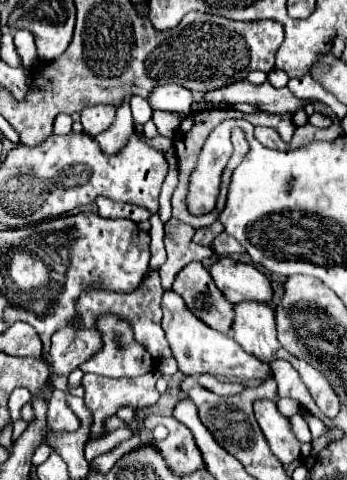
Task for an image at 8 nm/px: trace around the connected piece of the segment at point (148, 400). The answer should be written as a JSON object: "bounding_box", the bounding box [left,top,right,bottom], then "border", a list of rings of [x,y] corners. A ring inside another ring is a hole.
{"bounding_box":[82,369,162,439],"border":[[[154,369],[146,375],[140,375],[140,377],[132,377],[132,379],[126,379],[126,377],[108,379],[108,377],[98,377],[98,375],[84,375],[84,379],[82,379],[82,387],[86,389],[84,403],[86,403],[86,409],[90,409],[90,413],[92,413],[90,439],[104,437],[106,419],[114,417],[120,407],[132,407],[134,411],[142,411],[142,409],[148,409],[154,403],[158,403],[160,393],[156,391],[156,381],[158,381],[160,375],[162,373],[158,369]]]}

